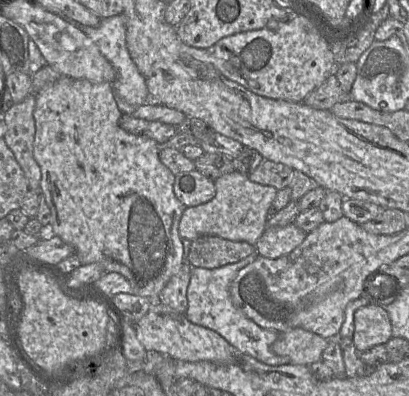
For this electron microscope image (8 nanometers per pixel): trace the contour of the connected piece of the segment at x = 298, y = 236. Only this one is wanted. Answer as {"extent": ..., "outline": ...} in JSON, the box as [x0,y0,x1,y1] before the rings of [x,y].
{"extent":[255,224,307,259],"outline":[[[294,224],[267,227],[258,239],[255,249],[262,257],[277,259],[291,253],[305,240],[306,236],[307,233]]]}

